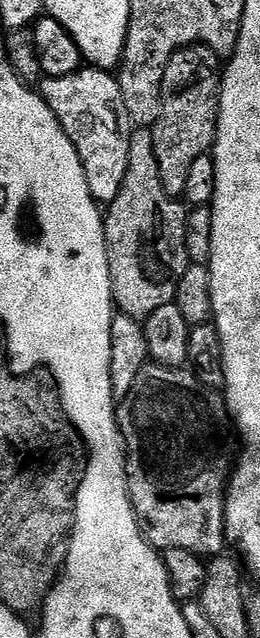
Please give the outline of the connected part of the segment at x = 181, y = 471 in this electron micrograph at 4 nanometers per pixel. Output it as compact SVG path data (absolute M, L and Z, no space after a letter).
M151 362L137 374L133 390L118 405L117 419L125 449L127 493L148 542L156 550L180 548L200 558L220 555L229 544L227 486L233 471L233 421L226 399L216 389L205 387L194 371L162 368Z

